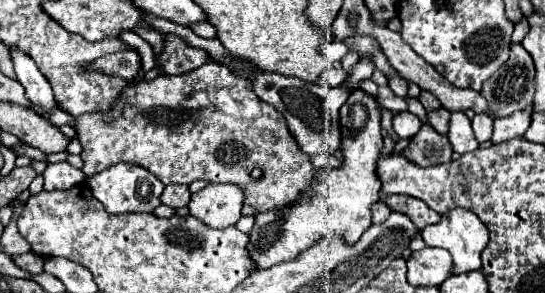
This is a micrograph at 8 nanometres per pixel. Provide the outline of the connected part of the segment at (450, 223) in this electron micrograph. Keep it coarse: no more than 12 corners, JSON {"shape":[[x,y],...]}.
{"shape":[[454,208],[422,230],[426,246],[452,254],[452,276],[480,270],[488,230]]}

